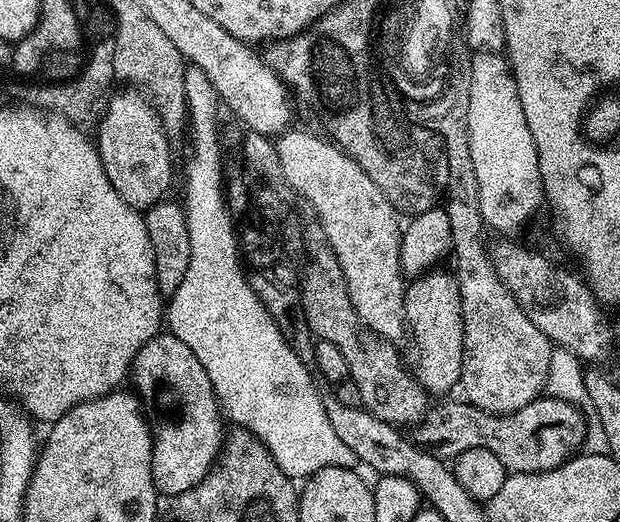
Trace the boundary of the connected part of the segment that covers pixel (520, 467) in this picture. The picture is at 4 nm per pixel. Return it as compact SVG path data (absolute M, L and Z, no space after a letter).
M549 396L536 397L528 406L518 408L512 414L490 414L463 400L444 402L441 406L433 405L428 413L415 423L414 441L417 446L427 448L435 458L451 460L466 452L466 448L490 448L490 452L494 452L494 456L502 460L509 474L546 472L561 466L585 445L586 415L584 416L583 412L579 405Z

